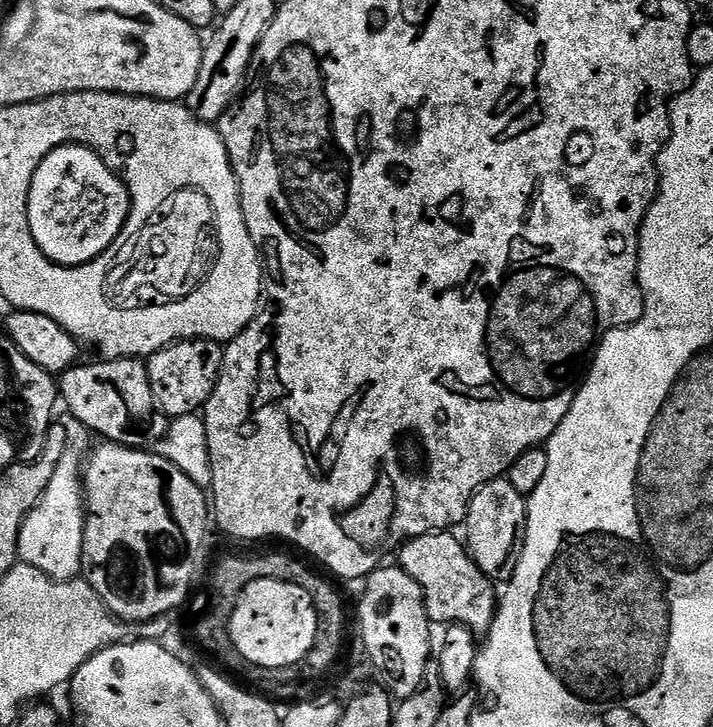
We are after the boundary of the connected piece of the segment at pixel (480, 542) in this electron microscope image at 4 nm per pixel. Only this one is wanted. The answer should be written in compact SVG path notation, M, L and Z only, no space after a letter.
M507 478L491 480L481 486L468 503L468 555L482 570L482 574L493 582L511 580L514 570L520 561L526 538L528 525L528 501L514 486L510 486Z

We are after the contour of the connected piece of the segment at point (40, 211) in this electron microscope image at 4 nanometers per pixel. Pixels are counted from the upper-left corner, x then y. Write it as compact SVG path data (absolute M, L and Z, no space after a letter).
M85 146L56 152L39 170L33 183L27 216L31 233L42 245L42 252L54 262L68 267L76 267L92 261L105 252L118 236L128 220L131 200L127 184L112 172L95 151Z

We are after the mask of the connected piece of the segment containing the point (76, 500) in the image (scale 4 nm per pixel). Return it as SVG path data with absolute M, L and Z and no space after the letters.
M65 415L62 423L68 431L68 449L62 454L62 462L58 462L54 470L54 478L50 478L50 486L46 486L46 494L42 494L42 498L22 526L18 550L19 559L23 563L42 570L42 574L46 574L50 579L75 580L81 575L80 559L86 515L82 457L89 451L90 433L82 426L82 422L78 422L73 416Z

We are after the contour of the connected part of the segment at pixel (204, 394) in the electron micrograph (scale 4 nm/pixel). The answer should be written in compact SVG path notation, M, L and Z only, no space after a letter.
M177 340L176 343L158 350L153 356L147 357L150 390L154 390L156 404L160 411L169 418L190 416L199 413L207 404L210 394L220 377L220 367L224 361L224 348L214 340Z

